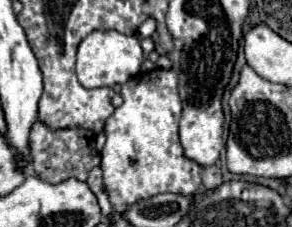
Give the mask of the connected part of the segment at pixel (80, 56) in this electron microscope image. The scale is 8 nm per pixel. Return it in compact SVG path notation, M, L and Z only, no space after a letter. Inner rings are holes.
M91 31L77 51L77 79L83 87L113 87L115 83L127 83L141 71L145 53L137 37L127 37L117 31Z

